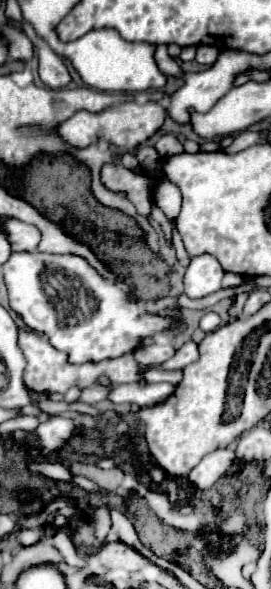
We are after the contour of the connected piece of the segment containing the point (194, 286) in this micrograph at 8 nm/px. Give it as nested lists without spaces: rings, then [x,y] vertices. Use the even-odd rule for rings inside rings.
[[[204,253],[204,255],[192,257],[188,271],[184,275],[186,295],[192,299],[206,297],[222,287],[222,277],[224,277],[224,269],[220,267],[214,255]]]

